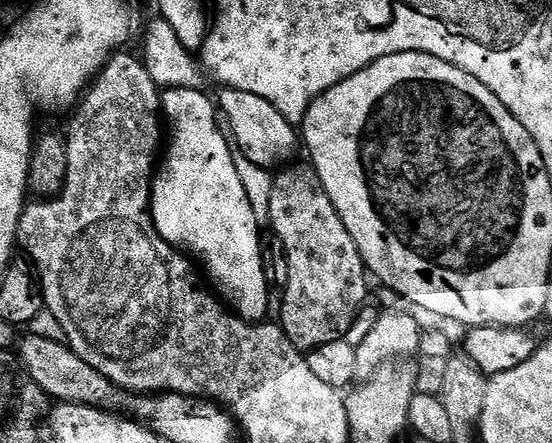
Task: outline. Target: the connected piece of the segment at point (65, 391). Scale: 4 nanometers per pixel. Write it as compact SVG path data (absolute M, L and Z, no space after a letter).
M31 333L20 343L18 358L28 370L28 376L53 400L61 403L85 403L91 407L105 409L119 408L119 403L126 398L125 392L111 383L105 375L98 373L78 353L74 353L67 342L55 343L46 337L38 337Z

